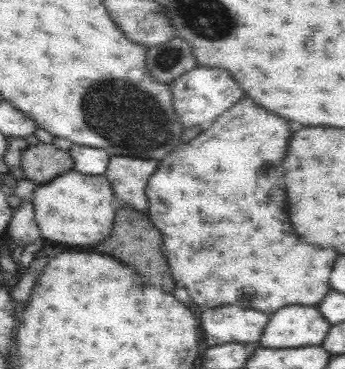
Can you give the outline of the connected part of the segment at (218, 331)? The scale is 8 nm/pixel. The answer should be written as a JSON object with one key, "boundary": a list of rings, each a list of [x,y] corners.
{"boundary":[[[220,307],[220,309],[204,311],[200,317],[200,327],[208,347],[224,345],[232,341],[254,345],[260,341],[266,321],[268,315],[260,311]]]}

